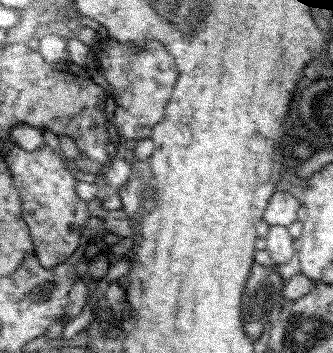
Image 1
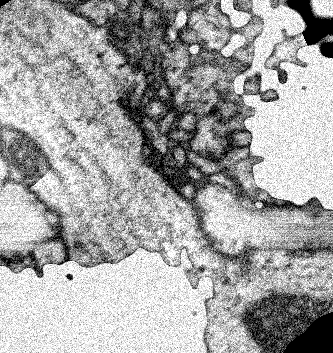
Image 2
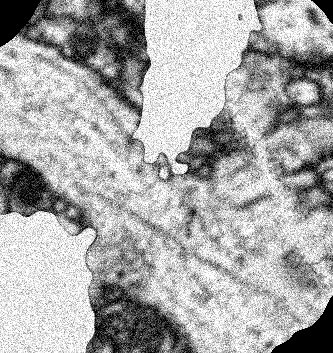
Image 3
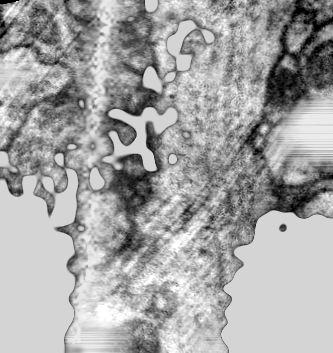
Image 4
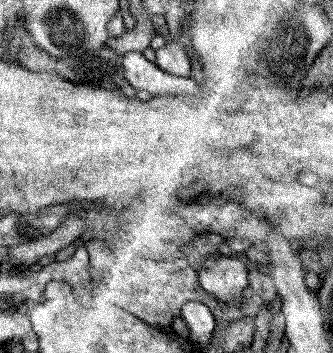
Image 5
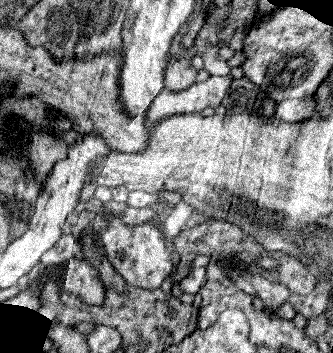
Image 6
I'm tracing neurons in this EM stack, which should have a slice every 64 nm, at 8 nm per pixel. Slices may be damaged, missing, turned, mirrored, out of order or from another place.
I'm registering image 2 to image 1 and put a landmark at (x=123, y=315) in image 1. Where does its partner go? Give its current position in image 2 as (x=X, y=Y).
(x=105, y=42)

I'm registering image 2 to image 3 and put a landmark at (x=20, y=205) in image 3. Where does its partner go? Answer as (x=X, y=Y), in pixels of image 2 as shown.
(x=28, y=178)

